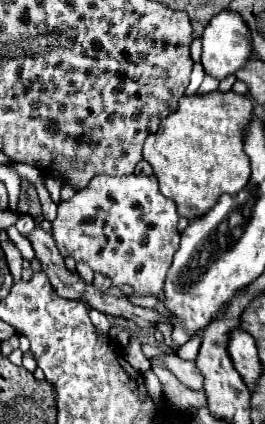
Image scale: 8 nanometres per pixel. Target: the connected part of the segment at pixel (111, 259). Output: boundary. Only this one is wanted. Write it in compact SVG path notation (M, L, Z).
M96 175L90 185L80 189L70 201L62 201L58 205L58 217L52 223L52 237L62 257L72 257L74 261L88 263L92 271L110 277L116 287L130 285L134 289L134 295L160 295L168 265L172 263L172 257L180 243L178 213L174 201L168 201L158 191L158 179L154 175Z

